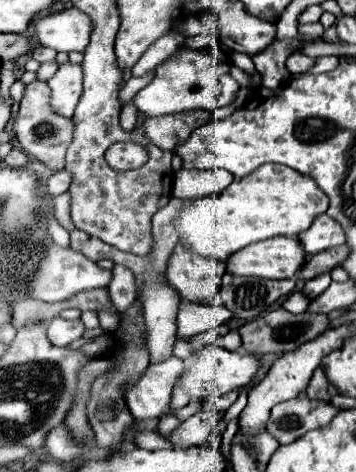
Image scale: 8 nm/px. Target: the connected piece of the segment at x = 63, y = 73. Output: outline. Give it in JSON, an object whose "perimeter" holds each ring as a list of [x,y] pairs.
{"perimeter":[[[63,62],[51,80],[47,80],[51,92],[51,106],[63,116],[73,116],[75,106],[81,100],[83,92],[83,70],[81,64]]]}

